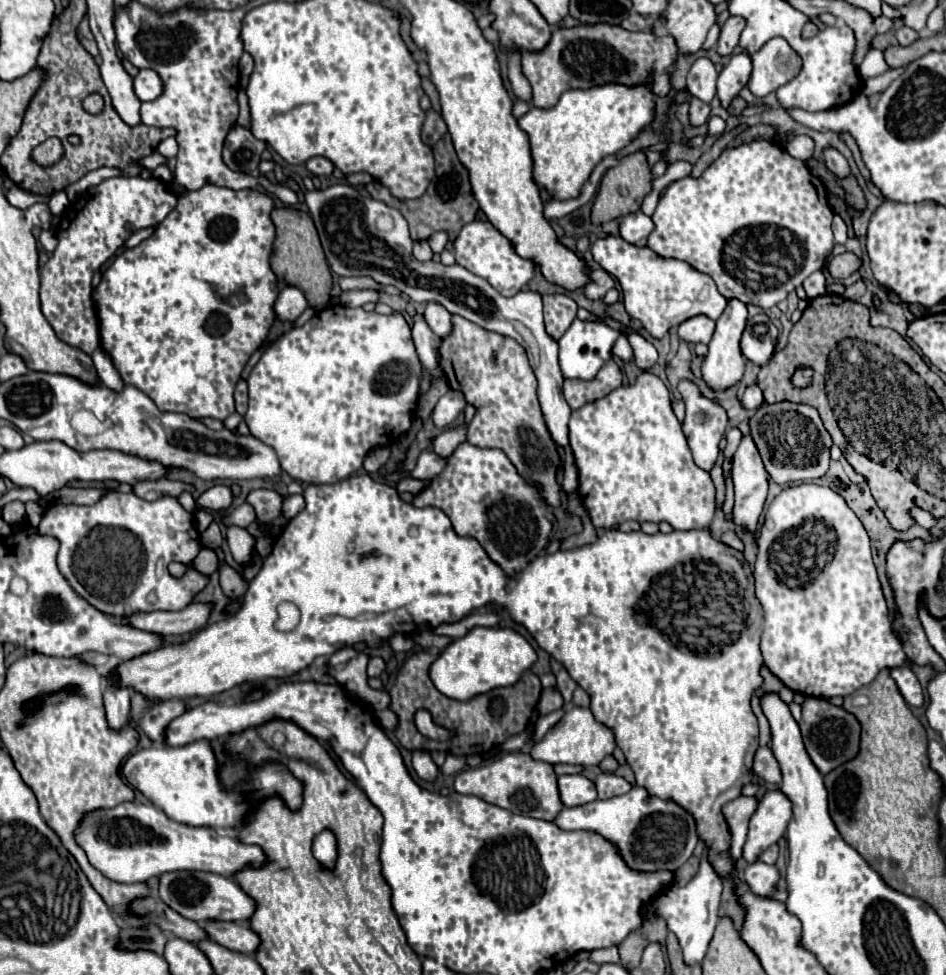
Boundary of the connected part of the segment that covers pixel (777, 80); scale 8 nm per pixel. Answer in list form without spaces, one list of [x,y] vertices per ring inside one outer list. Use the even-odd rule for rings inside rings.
[[[771,38],[751,58],[753,74],[747,86],[757,98],[763,98],[769,92],[777,90],[799,72],[799,58],[783,38]]]

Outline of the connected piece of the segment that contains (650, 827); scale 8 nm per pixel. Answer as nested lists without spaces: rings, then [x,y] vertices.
[[[639,786],[631,788],[623,796],[593,800],[575,808],[563,808],[555,818],[555,824],[561,830],[585,830],[603,836],[619,850],[619,856],[625,860],[625,864],[637,872],[675,872],[691,858],[697,846],[695,822],[691,814],[671,800],[659,800],[657,796],[651,796]]]

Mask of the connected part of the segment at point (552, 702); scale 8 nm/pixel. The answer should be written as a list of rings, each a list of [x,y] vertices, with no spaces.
[[[547,688],[547,690],[543,690],[537,708],[541,710],[541,714],[549,714],[553,710],[561,710],[563,708],[563,698],[555,688]]]

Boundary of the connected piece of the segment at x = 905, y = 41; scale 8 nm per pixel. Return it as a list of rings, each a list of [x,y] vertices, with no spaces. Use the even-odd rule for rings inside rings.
[[[901,26],[899,30],[895,30],[895,36],[897,36],[901,46],[911,46],[913,42],[919,40],[919,32],[915,32],[915,30],[907,28],[907,26]]]

